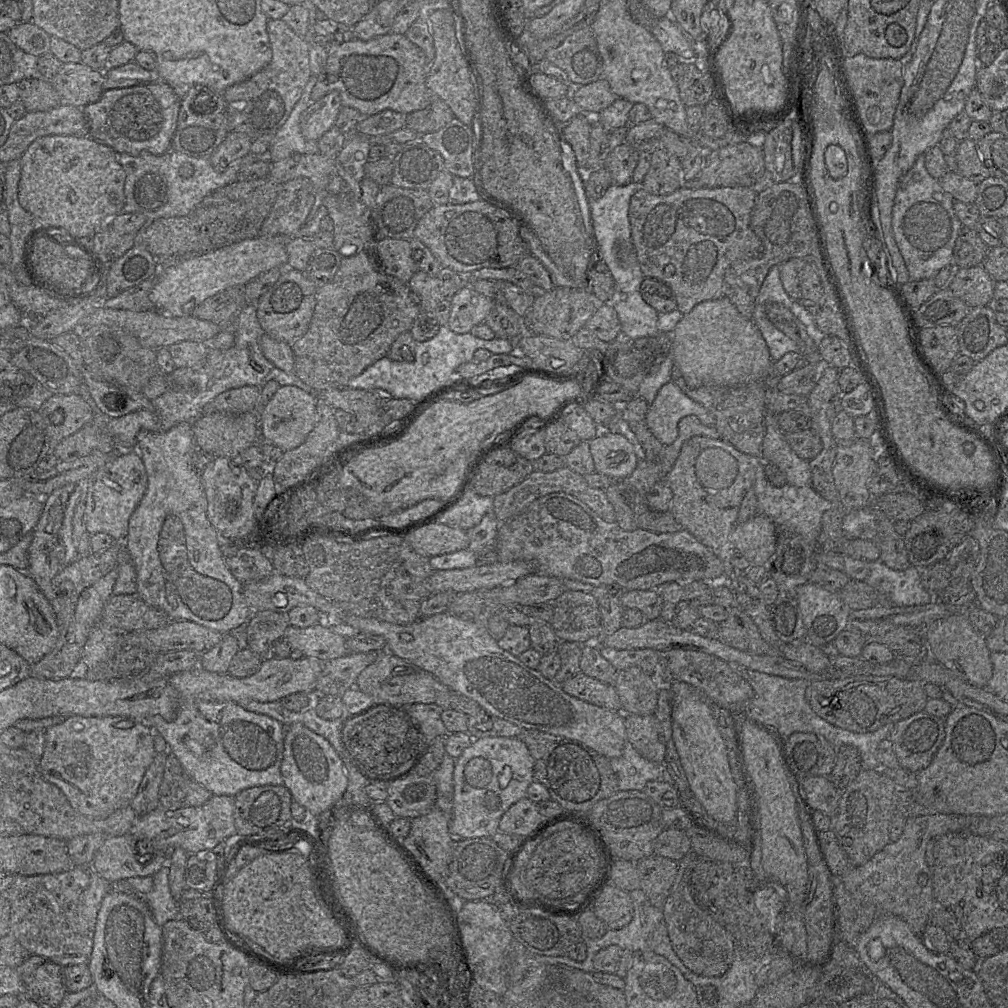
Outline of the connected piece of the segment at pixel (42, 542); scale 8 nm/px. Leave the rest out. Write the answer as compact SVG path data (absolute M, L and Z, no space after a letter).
M67 484L42 497L43 511L32 531L32 541L28 549L29 565L26 572L33 578L49 602L54 598L53 578L79 557L73 541L72 519L82 494L82 484Z

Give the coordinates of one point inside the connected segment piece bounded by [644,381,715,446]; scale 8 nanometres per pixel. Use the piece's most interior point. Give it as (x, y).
(671, 404)

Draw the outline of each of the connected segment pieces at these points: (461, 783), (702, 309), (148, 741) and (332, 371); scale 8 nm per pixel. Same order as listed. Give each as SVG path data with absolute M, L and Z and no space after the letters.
M481 737L473 739L472 744L465 748L462 754L455 759L455 768L453 772L454 797L453 797L453 811L452 819L448 823L448 831L453 838L476 838L476 837L492 837L499 829L498 825L502 815L509 809L509 807L527 797L527 789L529 785L535 781L533 774L534 761L526 746L526 744L517 737Z
M725 296L703 301L683 316L672 331L671 355L674 366L690 388L738 387L766 382L773 363L767 344L754 322L742 316Z
M74 715L46 728L44 734L45 747L38 762L39 775L57 786L73 809L89 817L106 818L114 811L129 806L156 754L150 728L127 717Z
M365 251L342 258L333 279L317 288L316 305L307 332L291 344L294 356L294 374L318 392L331 388L346 388L348 381L360 375L366 368L387 356L396 338L410 331L421 307L408 283L376 270Z

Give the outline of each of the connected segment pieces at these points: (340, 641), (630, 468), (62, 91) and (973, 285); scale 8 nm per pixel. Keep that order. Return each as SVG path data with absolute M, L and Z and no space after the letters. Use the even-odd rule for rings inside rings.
M325 621L307 628L289 625L281 638L291 646L291 650L301 651L304 657L329 661L348 654L346 638L334 633Z
M600 431L589 441L590 453L594 461L595 472L615 480L623 480L635 470L638 459L632 441L623 432Z
M79 63L62 64L51 82L62 104L83 108L96 102L103 93L104 72Z
M982 265L970 268L955 268L948 288L952 293L963 300L969 307L989 305L994 299L996 281Z

